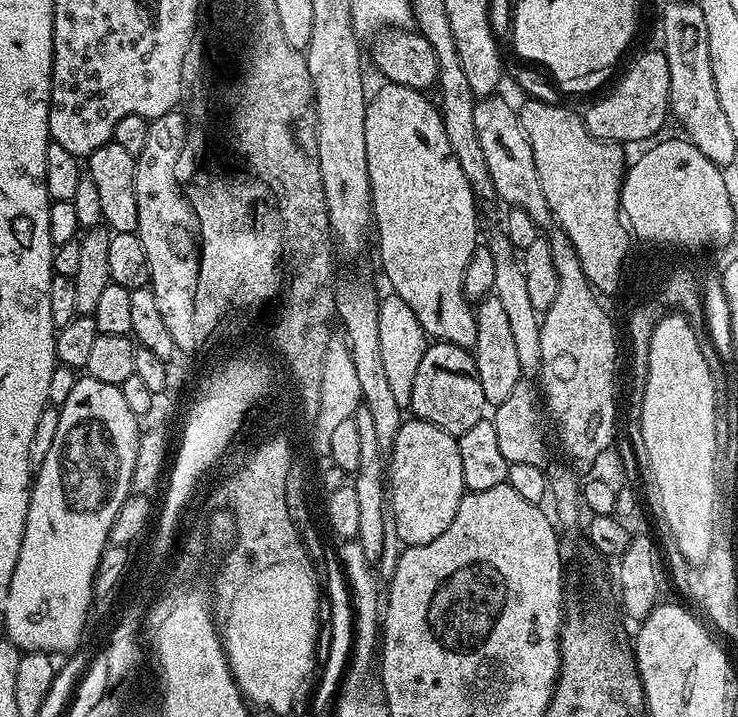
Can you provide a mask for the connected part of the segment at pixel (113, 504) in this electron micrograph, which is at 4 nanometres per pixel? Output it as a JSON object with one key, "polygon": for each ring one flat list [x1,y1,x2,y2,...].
{"polygon":[[84,374,77,379,74,390,70,390,70,398,59,405,58,431,54,434,54,446,46,450,46,458,35,469,34,479,30,485,28,498,28,513,26,526,22,534,22,550,18,554,18,562,14,566,14,574,10,578,10,590,6,598,6,610,2,613,7,639,13,640,24,652,46,652,57,654,71,654,76,651,84,639,84,627,88,624,88,607,94,604,93,584,98,570,100,556,110,544,114,518,118,518,118,510,122,510,122,502,132,492,132,475,134,474,134,458,138,454,138,438,142,431,142,424,132,413,130,406,126,406,126,398,122,398,119,387,115,384,98,382,93,376]]}

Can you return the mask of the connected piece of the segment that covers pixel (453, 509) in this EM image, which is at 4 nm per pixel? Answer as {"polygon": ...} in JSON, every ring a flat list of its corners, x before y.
{"polygon":[[408,418,403,421,394,438,394,446,386,460,386,488,390,493,390,523,396,527,401,545,411,546,434,542,458,514,458,502,465,494,462,478,462,454,458,454,457,437,425,420]]}

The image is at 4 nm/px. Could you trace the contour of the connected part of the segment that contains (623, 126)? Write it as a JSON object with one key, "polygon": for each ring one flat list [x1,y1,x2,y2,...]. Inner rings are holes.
{"polygon":[[663,50,644,52,625,70,616,89,583,113,584,124,588,133,598,140,629,146,635,140,650,139,663,126,664,119,669,119,669,98,670,66,666,62,666,54]]}

